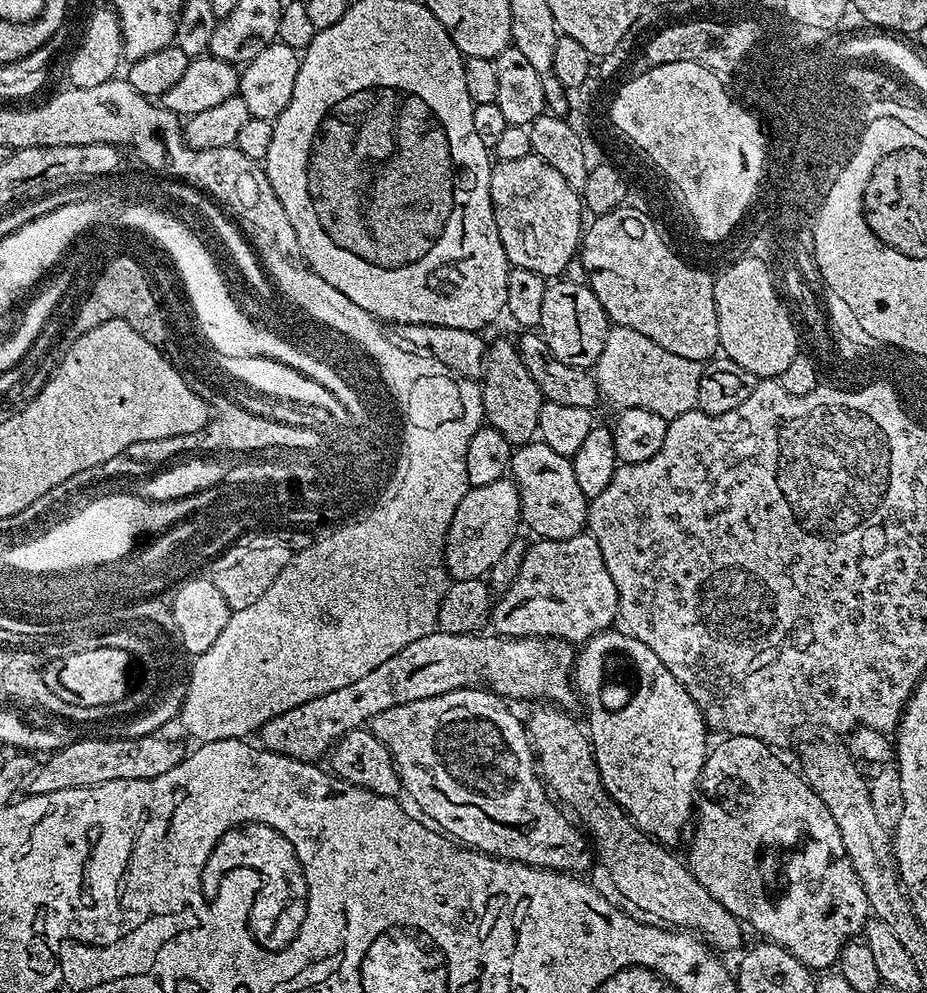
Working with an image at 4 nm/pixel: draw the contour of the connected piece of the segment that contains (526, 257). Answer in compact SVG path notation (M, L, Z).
M536 155L526 158L496 160L490 174L490 202L494 210L494 222L498 226L498 238L506 254L509 265L522 270L534 270L534 274L545 278L560 278L567 267L577 259L580 250L580 238L586 227L586 209L579 191L571 188L550 166Z

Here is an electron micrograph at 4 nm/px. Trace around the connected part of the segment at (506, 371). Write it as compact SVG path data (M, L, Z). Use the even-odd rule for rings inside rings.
M511 339L496 340L485 347L480 397L487 427L506 438L509 445L529 443L537 435L538 414L545 398L534 386L534 378L526 374L526 366L522 366L522 358Z

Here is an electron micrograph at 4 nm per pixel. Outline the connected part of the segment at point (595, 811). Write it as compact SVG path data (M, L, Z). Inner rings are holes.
M563 707L533 708L536 709L529 714L528 720L526 716L526 731L534 753L535 767L547 791L586 829L594 845L595 859L604 867L609 882L620 891L621 898L629 900L638 911L653 916L648 918L661 925L695 934L717 953L734 951L740 944L741 921L694 878L681 857L679 860L672 850L645 834L612 801L600 781L585 729L581 725L579 728L560 709Z

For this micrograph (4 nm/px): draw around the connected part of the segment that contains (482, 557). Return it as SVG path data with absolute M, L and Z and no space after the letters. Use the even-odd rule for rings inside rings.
M511 479L495 480L490 482L490 486L468 488L450 518L448 531L444 533L442 563L445 573L452 580L478 580L487 577L488 571L502 558L510 542L518 536L516 527L519 529L521 524L520 500L517 498L516 488Z

